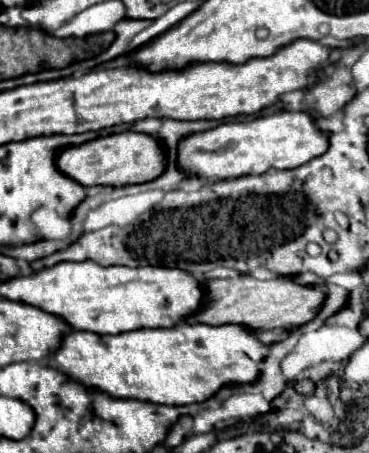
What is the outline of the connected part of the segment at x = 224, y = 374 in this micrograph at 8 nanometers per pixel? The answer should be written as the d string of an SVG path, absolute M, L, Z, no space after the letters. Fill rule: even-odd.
M177 324L173 328L145 328L123 334L95 334L95 332L71 332L63 338L61 348L51 356L51 366L59 368L69 378L107 392L115 398L137 398L155 404L183 406L193 402L205 402L219 392L225 384L253 384L261 374L263 360L269 356L271 346L257 338L255 330L249 330L243 324Z

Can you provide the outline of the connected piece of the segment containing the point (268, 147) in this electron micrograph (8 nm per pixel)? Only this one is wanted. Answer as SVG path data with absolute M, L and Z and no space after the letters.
M279 112L271 116L259 116L251 122L233 122L233 124L221 124L213 130L207 130L205 134L193 134L193 138L183 138L179 142L179 168L183 168L189 176L205 176L205 178L217 178L217 180L229 180L245 174L263 174L269 168L277 170L289 170L297 168L321 154L325 154L329 148L329 136L317 126L315 118L309 112Z

